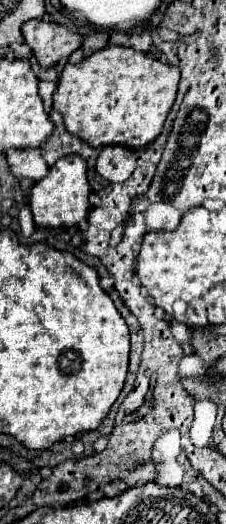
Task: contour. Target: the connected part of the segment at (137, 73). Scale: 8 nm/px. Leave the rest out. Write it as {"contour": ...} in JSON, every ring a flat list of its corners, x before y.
{"contour":[[108,44,78,64,70,64,70,62,66,64,60,74,58,88,52,96,52,100,54,100,54,108,64,118,66,130,70,134,78,136,80,140,88,142,90,146,100,148,100,146,108,146,108,144,120,144,126,148,142,148,142,146,150,144,162,132,164,120,176,100,178,82,180,82,178,66,164,64,158,58,154,58,152,54,142,54,134,48]]}

